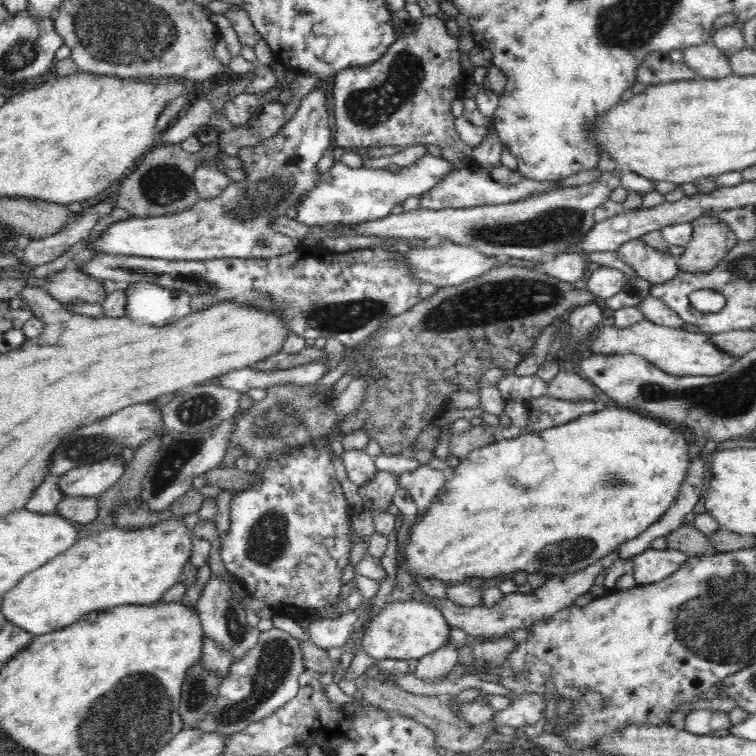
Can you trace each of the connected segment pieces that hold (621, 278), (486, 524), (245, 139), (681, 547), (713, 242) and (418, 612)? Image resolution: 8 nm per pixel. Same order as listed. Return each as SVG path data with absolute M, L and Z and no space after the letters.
M595 266L586 277L587 290L595 297L610 298L622 290L627 275L616 268Z
M614 405L606 406L602 411L590 415L580 416L577 420L558 427L541 431L525 430L517 438L502 439L472 450L465 459L460 460L452 479L444 484L430 508L424 515L418 516L416 526L412 526L410 530L404 560L397 561L396 567L398 568L398 564L405 564L414 581L416 575L422 575L422 577L436 578L446 586L465 583L466 578L472 577L482 577L486 580L504 576L504 579L507 580L511 578L511 574L522 571L527 574L541 572L548 578L552 575L563 575L586 568L588 565L608 557L622 543L640 536L654 522L658 522L660 516L676 502L691 463L688 457L690 441L684 435L685 430L681 428L671 427L656 419L644 418L640 414Z
M281 99L278 101L266 101L247 124L234 125L234 130L225 131L219 135L219 150L222 154L226 154L226 156L238 156L238 152L242 150L242 148L246 148L246 146L256 146L256 144L260 144L260 142L276 136L285 124L284 104L281 102Z
M690 520L685 521L664 537L667 542L666 548L683 552L687 558L713 556L720 553L703 532L694 528Z
M714 214L691 220L693 233L677 259L678 268L690 273L709 272L739 241L736 233Z
M416 599L386 603L363 628L361 646L376 660L382 658L419 659L450 642L451 626L441 610Z

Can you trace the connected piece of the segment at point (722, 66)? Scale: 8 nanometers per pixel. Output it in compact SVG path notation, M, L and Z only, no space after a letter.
M707 42L683 49L683 60L700 77L706 79L724 79L734 75L728 56L716 45L709 46Z

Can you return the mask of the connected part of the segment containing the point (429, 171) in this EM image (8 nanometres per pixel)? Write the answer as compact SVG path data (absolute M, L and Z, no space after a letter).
M425 152L419 160L402 166L395 172L388 168L351 168L340 160L333 167L317 178L317 183L309 193L304 193L297 204L295 219L300 224L308 226L323 226L328 223L359 223L385 217L392 212L392 208L404 202L410 196L426 194L434 188L442 177L456 166L456 162L448 162Z

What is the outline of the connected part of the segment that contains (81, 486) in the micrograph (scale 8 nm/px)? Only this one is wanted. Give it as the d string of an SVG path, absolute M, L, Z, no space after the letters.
M111 456L96 464L82 465L68 470L59 477L58 487L62 496L98 497L112 488L123 475L125 468L123 457Z

